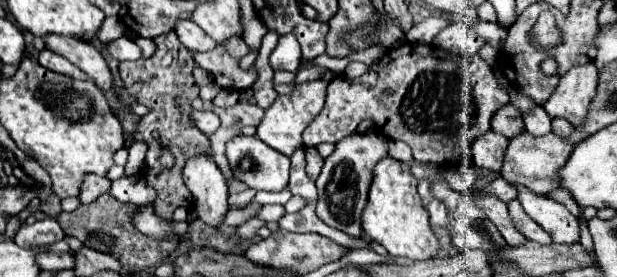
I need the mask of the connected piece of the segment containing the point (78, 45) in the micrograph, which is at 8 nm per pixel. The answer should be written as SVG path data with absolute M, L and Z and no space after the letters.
M46 34L46 36L42 36L42 40L46 42L46 48L62 54L72 64L76 64L80 70L84 70L88 74L88 78L92 78L94 84L100 86L106 92L108 102L114 110L124 106L110 92L110 88L112 88L110 68L108 68L108 64L104 64L104 56L92 44L88 44L84 40L78 40L78 38L60 36L60 34Z

